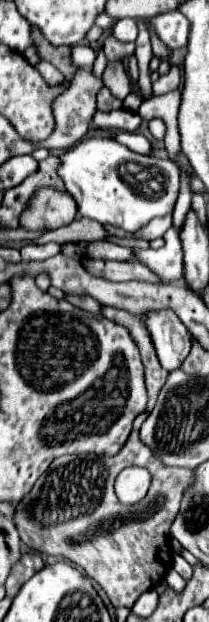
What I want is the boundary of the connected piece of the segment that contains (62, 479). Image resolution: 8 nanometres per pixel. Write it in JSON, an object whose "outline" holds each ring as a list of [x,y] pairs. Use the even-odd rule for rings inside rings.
{"outline":[[[132,432],[124,448],[112,456],[112,458],[100,458],[92,454],[82,456],[60,456],[56,458],[46,474],[42,474],[30,494],[16,506],[16,526],[20,530],[20,538],[26,546],[38,552],[54,554],[68,558],[70,562],[78,564],[92,580],[96,580],[102,590],[108,594],[110,602],[118,606],[132,606],[138,596],[150,588],[154,588],[170,570],[172,566],[172,550],[170,550],[170,524],[172,518],[176,518],[176,510],[180,510],[180,498],[184,492],[184,486],[190,484],[192,470],[186,468],[168,468],[156,456],[148,446],[144,446],[138,438],[138,432]],[[128,466],[142,466],[152,474],[152,484],[142,502],[138,506],[122,506],[114,492],[114,480],[120,474],[120,470]]]}

